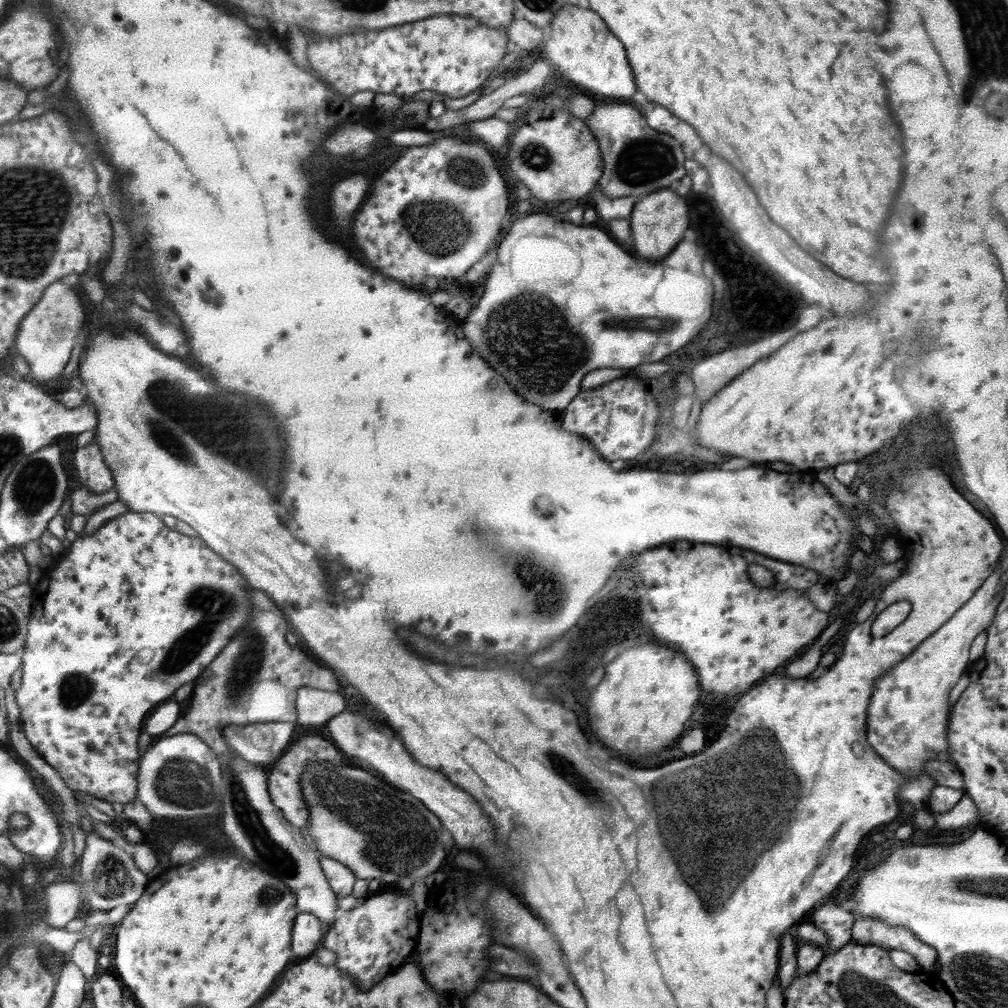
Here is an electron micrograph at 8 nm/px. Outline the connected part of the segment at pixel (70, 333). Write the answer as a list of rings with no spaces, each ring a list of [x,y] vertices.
[[[59,281],[50,284],[24,320],[20,321],[14,347],[30,365],[29,378],[38,385],[50,384],[62,378],[76,336],[80,334],[80,328],[86,320],[82,296],[74,287]]]

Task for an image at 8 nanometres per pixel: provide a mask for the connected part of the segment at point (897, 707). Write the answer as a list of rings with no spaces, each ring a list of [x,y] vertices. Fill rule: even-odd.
[[[1000,565],[948,622],[918,645],[908,658],[884,671],[873,684],[865,722],[867,741],[886,764],[907,772],[909,778],[923,774],[926,761],[948,750],[949,695],[969,666],[970,645],[980,632],[990,627],[996,614],[1005,587],[998,576],[999,568]]]

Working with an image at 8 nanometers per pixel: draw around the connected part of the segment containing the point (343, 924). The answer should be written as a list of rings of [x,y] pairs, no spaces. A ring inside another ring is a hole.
[[[398,890],[400,894],[392,894],[392,892],[380,892],[374,895],[368,895],[361,899],[359,904],[352,910],[339,913],[338,918],[328,927],[326,936],[324,936],[324,948],[335,952],[336,961],[334,966],[339,968],[344,974],[350,974],[352,978],[356,978],[360,982],[360,988],[368,990],[374,984],[378,984],[385,976],[393,973],[399,966],[402,966],[408,960],[408,956],[414,952],[416,948],[416,934],[418,934],[418,926],[414,924],[414,916],[416,916],[416,906],[410,898],[410,893],[404,893]],[[362,919],[367,919],[370,925],[366,933],[360,935],[358,933],[358,923]]]

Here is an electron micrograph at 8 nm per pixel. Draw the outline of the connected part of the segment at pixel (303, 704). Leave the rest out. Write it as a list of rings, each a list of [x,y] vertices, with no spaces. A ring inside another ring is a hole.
[[[300,686],[297,697],[297,726],[300,731],[306,731],[312,726],[324,725],[328,719],[346,711],[346,698],[338,692],[326,692]]]

